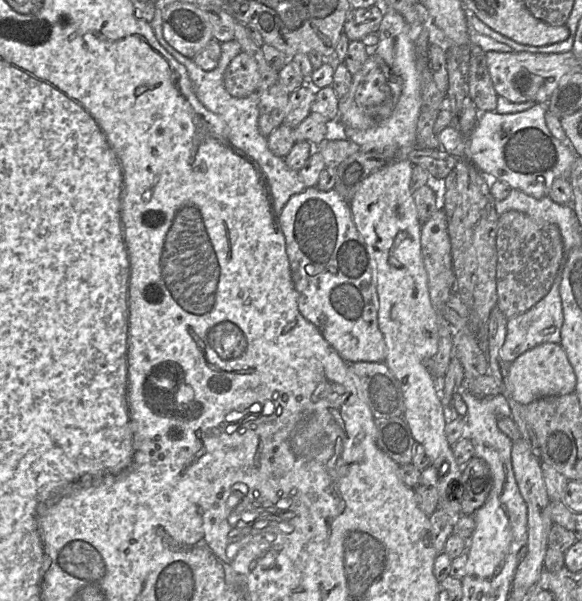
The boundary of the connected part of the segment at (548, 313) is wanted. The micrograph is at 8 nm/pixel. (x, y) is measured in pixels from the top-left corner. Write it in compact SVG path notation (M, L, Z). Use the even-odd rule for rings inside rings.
M557 272L550 291L543 299L523 314L507 319L505 340L499 350L499 357L502 361L511 363L524 352L542 343L560 344L561 328L564 322L562 300L559 292L562 273Z

